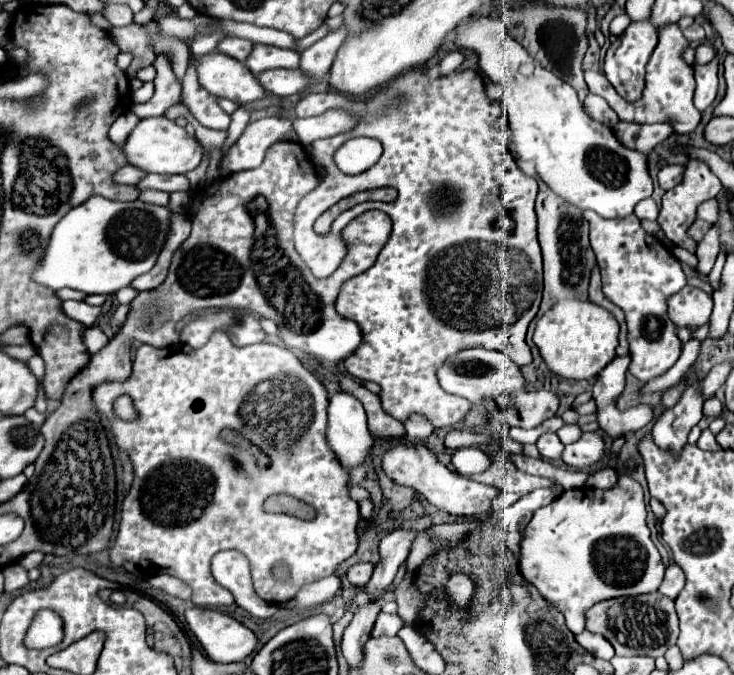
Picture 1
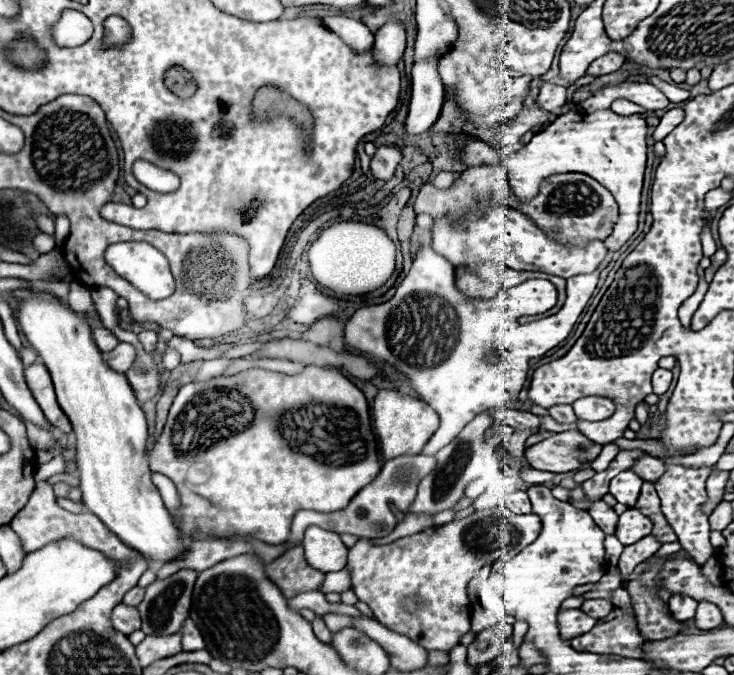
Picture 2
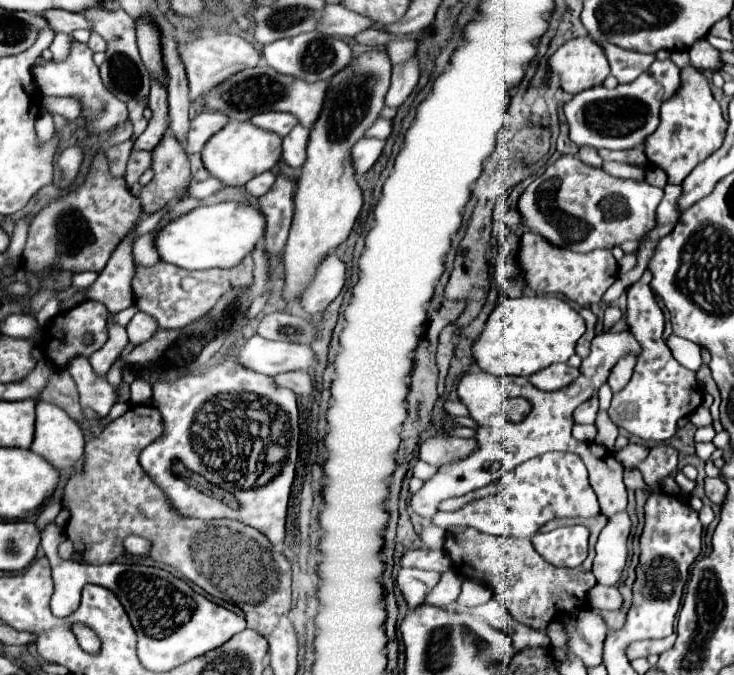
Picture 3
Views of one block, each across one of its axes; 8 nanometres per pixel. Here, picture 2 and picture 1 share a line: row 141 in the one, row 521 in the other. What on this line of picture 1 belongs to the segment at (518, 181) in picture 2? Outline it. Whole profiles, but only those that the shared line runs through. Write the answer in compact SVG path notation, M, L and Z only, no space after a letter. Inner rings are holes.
M620 470L620 480L618 484L612 488L612 490L594 490L594 488L574 488L574 490L566 490L562 492L560 496L556 496L548 506L540 508L534 518L530 520L530 524L526 526L524 530L526 538L522 540L522 562L520 562L520 572L522 576L526 578L526 582L534 584L544 598L548 598L566 618L566 626L574 632L574 634L580 634L586 630L586 612L590 610L590 606L602 602L602 600L610 600L610 598L618 598L618 596L638 596L638 594L650 594L650 592L656 592L658 586L662 584L662 578L664 578L664 564L662 564L662 558L656 550L656 546L652 544L650 540L650 530L646 526L646 504L644 504L644 494L642 494L642 486L630 476L626 474L624 470Z

